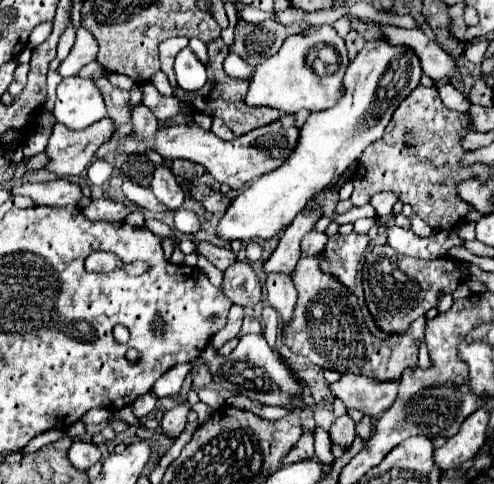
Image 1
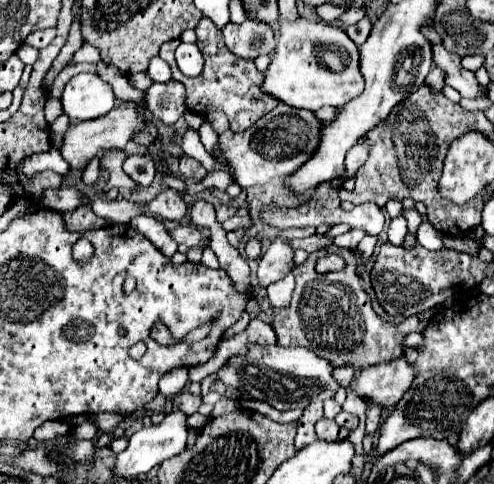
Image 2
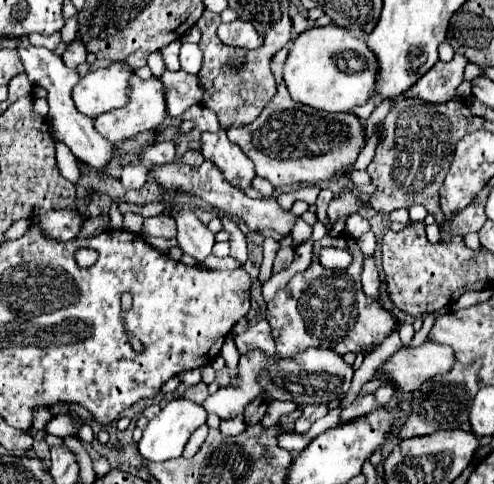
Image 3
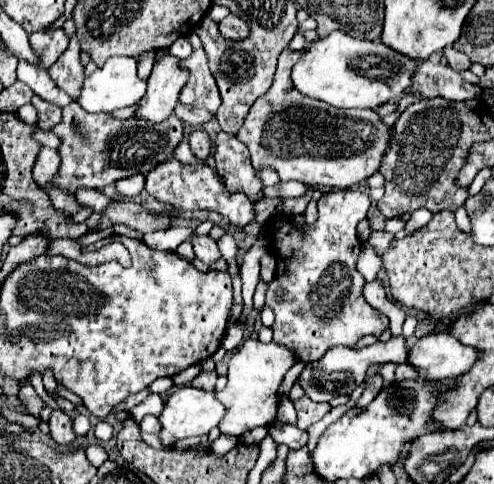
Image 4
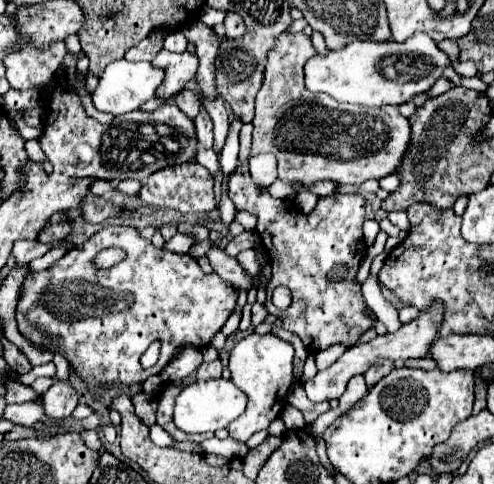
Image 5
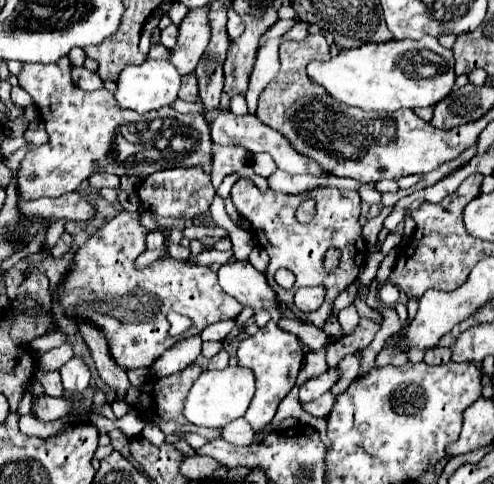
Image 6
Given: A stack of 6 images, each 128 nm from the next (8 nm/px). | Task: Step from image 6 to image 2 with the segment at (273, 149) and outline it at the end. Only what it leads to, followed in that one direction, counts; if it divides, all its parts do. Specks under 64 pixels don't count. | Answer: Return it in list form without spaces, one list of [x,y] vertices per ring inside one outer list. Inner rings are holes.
[[[168,80],[164,84],[150,84],[146,90],[146,102],[154,120],[164,124],[174,124],[184,112],[184,86],[176,80]]]

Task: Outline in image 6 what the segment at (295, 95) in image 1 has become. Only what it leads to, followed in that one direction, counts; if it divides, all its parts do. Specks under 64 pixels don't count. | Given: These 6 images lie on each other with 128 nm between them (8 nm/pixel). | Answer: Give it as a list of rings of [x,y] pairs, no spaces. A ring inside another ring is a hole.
[[[424,36],[422,40],[390,40],[382,44],[368,42],[352,50],[340,50],[340,54],[328,62],[310,62],[308,76],[346,106],[384,112],[434,106],[448,96],[456,78],[452,50],[444,48],[432,36]]]

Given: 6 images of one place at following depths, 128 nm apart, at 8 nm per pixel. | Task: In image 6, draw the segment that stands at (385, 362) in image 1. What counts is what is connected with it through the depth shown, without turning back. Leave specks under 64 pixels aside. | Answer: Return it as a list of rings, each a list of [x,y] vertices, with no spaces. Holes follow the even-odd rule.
[[[239,178],[231,188],[230,197],[238,214],[244,216],[252,224],[252,230],[258,234],[258,244],[270,256],[266,280],[268,280],[270,288],[276,292],[278,304],[292,310],[302,322],[314,324],[316,328],[324,328],[324,324],[332,318],[332,306],[334,306],[336,296],[358,278],[360,266],[366,258],[366,242],[360,234],[360,222],[358,222],[358,218],[360,218],[358,192],[338,190],[338,188],[326,188],[326,190],[320,188],[310,194],[298,194],[298,196],[288,196],[288,194],[280,194],[280,192],[262,194],[250,178]],[[306,198],[316,198],[320,208],[316,208],[314,220],[310,220],[308,224],[300,224],[296,220],[296,208]],[[328,248],[338,248],[342,252],[340,266],[336,268],[336,272],[328,272],[324,268],[324,254]],[[278,268],[288,268],[294,272],[296,282],[292,288],[286,290],[274,282],[274,272]],[[302,286],[324,286],[326,288],[324,302],[316,312],[304,314],[294,306],[294,294]]]

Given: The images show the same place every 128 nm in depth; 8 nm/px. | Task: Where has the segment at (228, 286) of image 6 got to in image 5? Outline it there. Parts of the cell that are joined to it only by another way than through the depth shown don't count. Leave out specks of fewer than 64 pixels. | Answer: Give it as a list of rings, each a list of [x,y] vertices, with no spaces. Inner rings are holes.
[[[212,244],[210,250],[206,252],[206,258],[210,260],[210,266],[214,268],[214,272],[216,272],[222,280],[230,282],[236,290],[242,288],[242,290],[248,292],[248,290],[252,288],[252,280],[244,274],[244,270],[242,270],[240,264],[236,262],[236,258],[228,256],[220,246]]]

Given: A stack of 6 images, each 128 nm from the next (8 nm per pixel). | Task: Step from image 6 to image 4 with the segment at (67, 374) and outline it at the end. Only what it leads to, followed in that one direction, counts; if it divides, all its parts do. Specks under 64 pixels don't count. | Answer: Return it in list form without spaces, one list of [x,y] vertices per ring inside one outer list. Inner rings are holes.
[[[54,410],[48,426],[50,426],[50,438],[58,446],[72,446],[74,444],[76,434],[74,434],[74,428],[72,428],[72,420],[70,420],[70,416],[66,412]]]

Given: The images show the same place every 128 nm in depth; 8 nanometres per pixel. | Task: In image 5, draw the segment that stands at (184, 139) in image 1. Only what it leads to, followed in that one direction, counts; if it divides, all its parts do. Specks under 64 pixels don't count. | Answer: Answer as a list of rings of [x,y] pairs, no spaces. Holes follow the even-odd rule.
[[[282,34],[268,54],[268,66],[264,76],[264,86],[256,96],[256,116],[254,116],[254,134],[252,134],[252,156],[270,152],[278,160],[278,178],[298,182],[302,186],[310,186],[316,180],[332,180],[336,184],[360,186],[370,178],[384,178],[396,170],[400,164],[406,144],[410,138],[410,124],[396,106],[382,108],[364,108],[338,104],[326,94],[308,92],[304,86],[304,64],[308,58],[316,54],[310,38],[306,34]]]

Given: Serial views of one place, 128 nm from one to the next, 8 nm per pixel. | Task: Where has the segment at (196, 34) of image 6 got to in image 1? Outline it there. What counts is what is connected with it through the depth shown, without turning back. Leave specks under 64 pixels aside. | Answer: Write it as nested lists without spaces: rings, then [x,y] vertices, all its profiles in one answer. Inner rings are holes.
[[[102,118],[84,130],[70,130],[64,128],[64,124],[54,124],[54,132],[46,146],[48,162],[42,170],[56,176],[82,174],[90,166],[96,150],[112,136],[112,132],[114,122],[110,118]]]

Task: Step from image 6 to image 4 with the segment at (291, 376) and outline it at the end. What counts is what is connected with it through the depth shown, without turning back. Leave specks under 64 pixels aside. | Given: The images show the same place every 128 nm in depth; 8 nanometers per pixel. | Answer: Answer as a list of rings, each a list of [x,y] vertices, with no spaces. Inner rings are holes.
[[[254,338],[244,340],[230,360],[226,388],[216,392],[216,400],[220,400],[224,408],[228,408],[224,420],[218,424],[220,432],[240,436],[246,430],[270,424],[276,418],[278,386],[292,366],[294,366],[294,354],[286,346],[274,342],[262,344],[260,340]]]

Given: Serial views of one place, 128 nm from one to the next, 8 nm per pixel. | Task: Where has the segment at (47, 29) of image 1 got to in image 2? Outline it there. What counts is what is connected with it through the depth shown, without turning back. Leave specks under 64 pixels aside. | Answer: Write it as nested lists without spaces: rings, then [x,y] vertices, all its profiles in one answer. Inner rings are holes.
[[[48,28],[48,30],[36,30],[26,38],[26,44],[30,44],[32,48],[46,48],[56,36],[56,28]]]

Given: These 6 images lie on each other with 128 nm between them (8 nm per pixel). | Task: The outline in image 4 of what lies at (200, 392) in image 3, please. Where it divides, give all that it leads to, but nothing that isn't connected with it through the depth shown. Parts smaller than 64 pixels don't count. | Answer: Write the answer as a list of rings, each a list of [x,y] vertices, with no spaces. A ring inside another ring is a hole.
[[[200,372],[200,374],[192,380],[192,386],[194,386],[194,388],[200,388],[200,390],[214,390],[216,378],[218,378],[216,372]]]

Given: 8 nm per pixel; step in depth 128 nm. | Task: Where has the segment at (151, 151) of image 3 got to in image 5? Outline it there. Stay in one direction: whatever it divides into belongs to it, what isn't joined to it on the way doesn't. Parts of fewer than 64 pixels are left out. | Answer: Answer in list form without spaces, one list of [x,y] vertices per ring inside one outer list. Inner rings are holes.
[[[198,148],[198,152],[196,152],[194,160],[196,160],[198,164],[202,164],[206,170],[210,170],[210,174],[212,174],[212,176],[216,176],[216,174],[218,174],[218,170],[220,170],[220,166],[218,166],[218,156],[216,156],[216,152],[214,152],[214,150]]]

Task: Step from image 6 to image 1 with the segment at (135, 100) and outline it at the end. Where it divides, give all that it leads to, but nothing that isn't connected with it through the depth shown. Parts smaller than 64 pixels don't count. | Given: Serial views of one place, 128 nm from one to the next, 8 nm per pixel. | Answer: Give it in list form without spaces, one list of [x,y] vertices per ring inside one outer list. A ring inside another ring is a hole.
[[[70,76],[62,78],[58,84],[58,98],[52,114],[56,122],[72,130],[84,130],[106,116],[106,104],[90,78]]]

